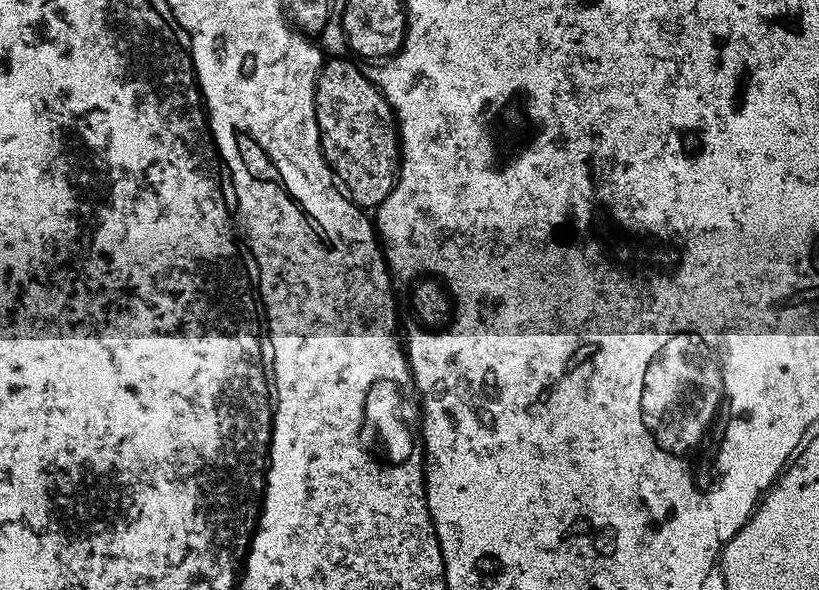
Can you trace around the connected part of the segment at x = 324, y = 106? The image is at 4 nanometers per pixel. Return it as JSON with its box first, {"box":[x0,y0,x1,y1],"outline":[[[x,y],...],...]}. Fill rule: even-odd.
{"box":[315,56,400,210],"outline":[[[344,56],[329,57],[320,68],[315,84],[315,116],[318,122],[320,148],[330,165],[333,175],[346,191],[349,199],[365,210],[380,206],[389,196],[399,171],[400,143],[399,127],[392,107],[386,102],[376,85],[369,79],[367,73]]]}

